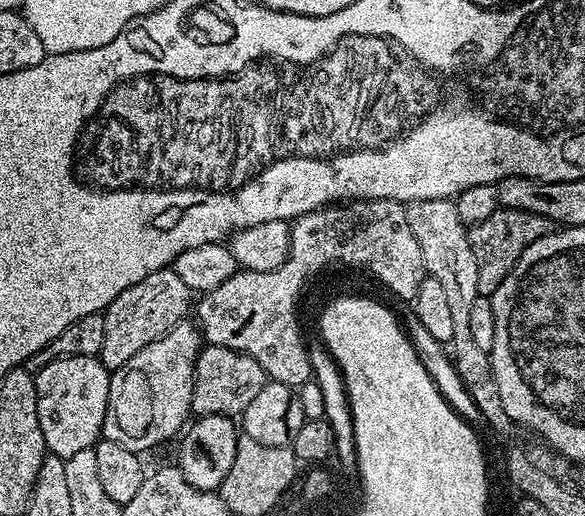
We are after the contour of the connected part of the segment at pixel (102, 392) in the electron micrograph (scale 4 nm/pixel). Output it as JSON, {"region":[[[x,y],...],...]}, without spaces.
{"region":[[[59,357],[54,363],[46,363],[34,374],[36,398],[38,399],[38,423],[42,427],[45,450],[53,457],[69,457],[77,451],[93,448],[101,440],[104,420],[110,399],[110,379],[112,374],[99,357]]]}

